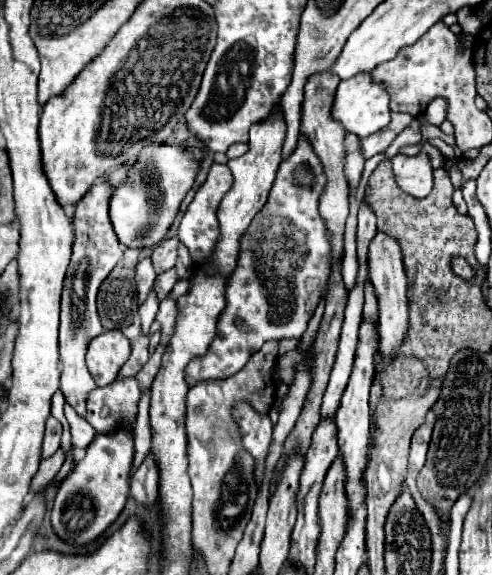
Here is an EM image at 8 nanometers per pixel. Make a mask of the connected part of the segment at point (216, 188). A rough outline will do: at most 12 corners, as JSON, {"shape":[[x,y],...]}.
{"shape":[[214,164],[180,222],[180,242],[194,266],[218,240],[216,210],[232,186],[228,166]]}

